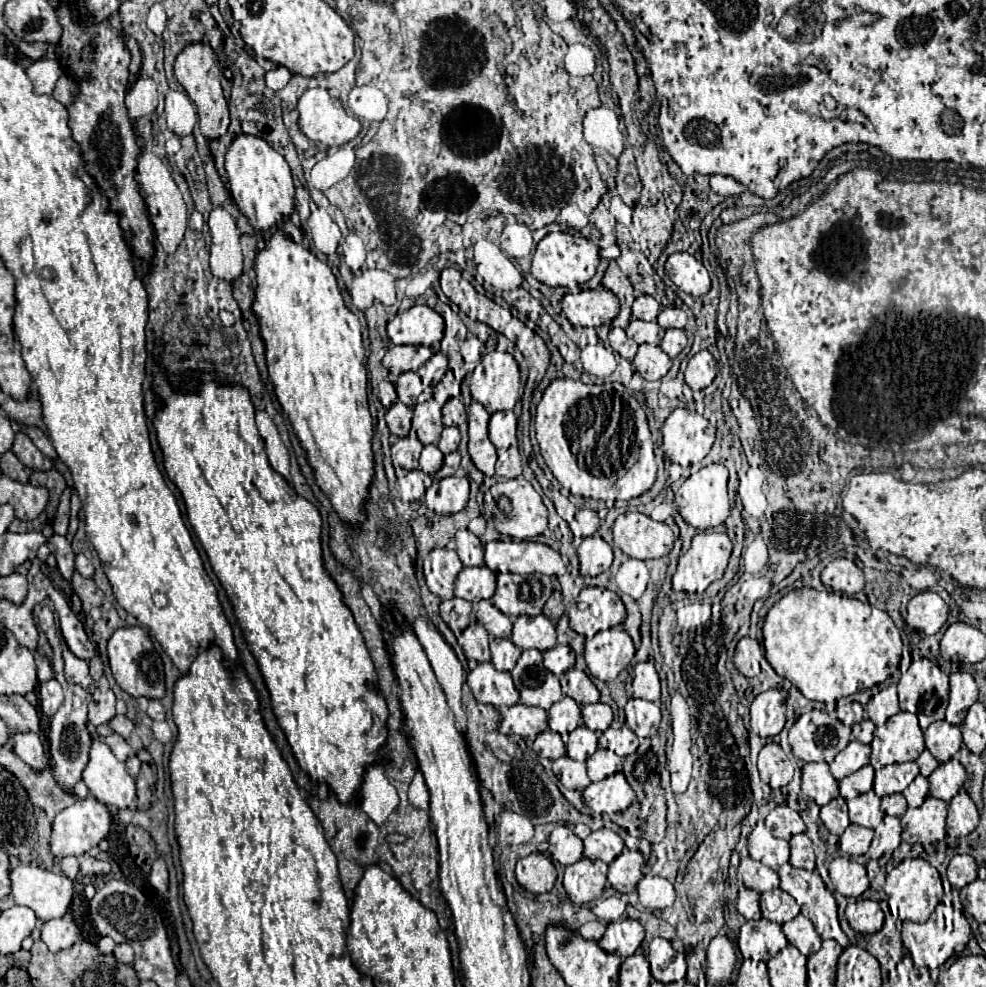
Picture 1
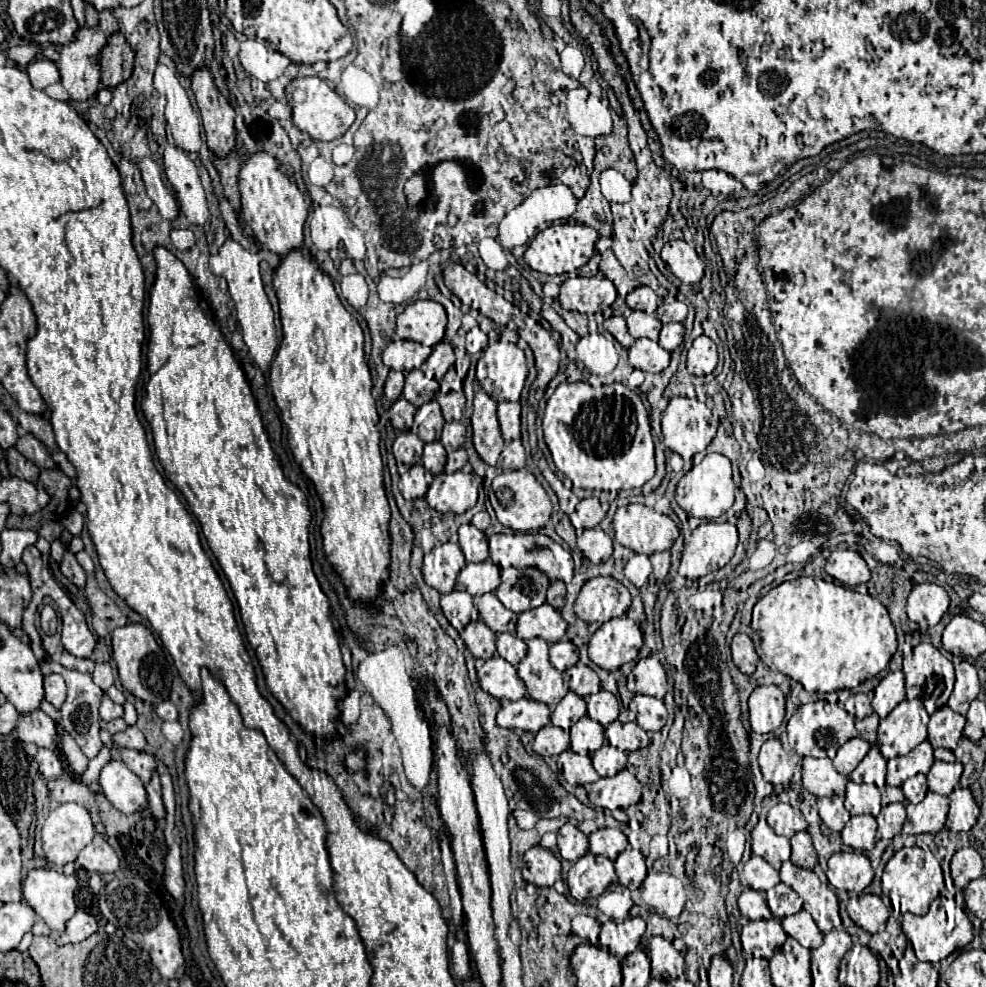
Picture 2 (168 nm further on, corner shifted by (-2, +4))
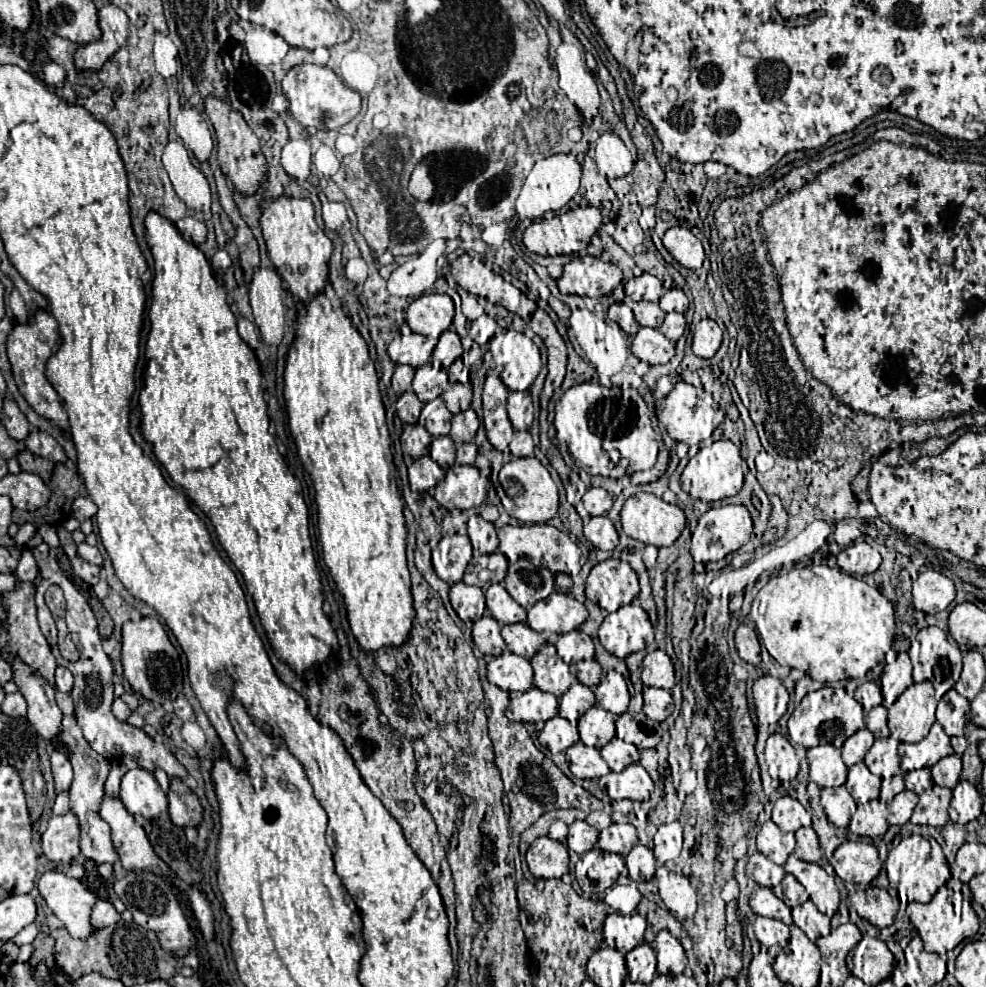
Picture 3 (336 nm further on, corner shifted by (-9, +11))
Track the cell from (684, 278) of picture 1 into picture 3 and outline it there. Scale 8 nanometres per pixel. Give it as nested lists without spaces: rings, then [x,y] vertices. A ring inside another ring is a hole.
[[[672,227],[662,237],[668,253],[686,269],[700,269],[704,263],[704,247],[700,239],[692,235],[686,227]]]

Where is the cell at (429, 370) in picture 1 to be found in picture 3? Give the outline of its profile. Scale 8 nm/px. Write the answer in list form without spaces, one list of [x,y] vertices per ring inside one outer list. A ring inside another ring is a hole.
[[[448,331],[448,333],[440,335],[438,345],[432,353],[432,363],[440,365],[442,369],[448,369],[460,355],[462,355],[460,337],[456,335],[456,331]]]

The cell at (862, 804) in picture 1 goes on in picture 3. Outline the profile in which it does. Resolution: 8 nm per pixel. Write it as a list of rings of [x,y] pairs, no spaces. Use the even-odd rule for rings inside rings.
[[[856,763],[848,771],[846,789],[852,793],[858,805],[874,801],[880,797],[880,777],[872,775],[864,763]]]

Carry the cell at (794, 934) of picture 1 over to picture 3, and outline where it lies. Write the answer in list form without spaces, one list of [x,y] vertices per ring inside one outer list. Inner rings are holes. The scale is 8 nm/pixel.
[[[806,901],[792,909],[794,923],[808,935],[810,941],[816,941],[818,937],[826,937],[830,933],[830,919],[820,913],[812,901]]]

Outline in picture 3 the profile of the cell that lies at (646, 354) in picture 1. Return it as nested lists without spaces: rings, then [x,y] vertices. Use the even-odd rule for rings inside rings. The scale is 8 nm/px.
[[[640,327],[630,345],[632,355],[648,365],[664,365],[674,357],[674,343],[660,329]]]

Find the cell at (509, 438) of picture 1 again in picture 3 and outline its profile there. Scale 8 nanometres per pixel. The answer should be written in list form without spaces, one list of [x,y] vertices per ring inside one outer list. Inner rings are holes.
[[[510,393],[508,395],[508,415],[512,421],[512,427],[516,431],[528,429],[534,419],[534,409],[532,409],[532,399],[530,393]]]

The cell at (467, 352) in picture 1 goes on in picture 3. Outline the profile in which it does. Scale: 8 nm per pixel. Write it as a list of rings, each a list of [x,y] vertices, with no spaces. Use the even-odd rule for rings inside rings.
[[[483,314],[472,322],[470,336],[474,342],[483,345],[493,337],[497,327],[497,322],[493,318]]]

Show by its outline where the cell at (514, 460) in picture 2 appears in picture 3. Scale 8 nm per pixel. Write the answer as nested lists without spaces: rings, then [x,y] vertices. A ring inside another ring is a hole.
[[[516,431],[510,443],[510,451],[514,457],[528,457],[534,451],[534,441],[528,431]]]

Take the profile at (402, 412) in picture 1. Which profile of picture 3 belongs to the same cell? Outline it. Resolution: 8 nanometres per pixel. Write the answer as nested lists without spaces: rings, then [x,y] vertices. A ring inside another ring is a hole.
[[[412,389],[404,391],[400,397],[398,397],[398,417],[404,421],[404,423],[416,423],[418,417],[420,417],[420,411],[422,411],[422,403],[418,401],[416,393]]]

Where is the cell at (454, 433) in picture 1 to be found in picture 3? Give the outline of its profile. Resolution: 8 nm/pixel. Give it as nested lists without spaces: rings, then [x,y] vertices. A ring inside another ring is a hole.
[[[466,409],[464,413],[458,413],[454,415],[452,419],[452,431],[450,431],[450,437],[456,445],[462,445],[462,443],[468,443],[474,439],[476,431],[478,431],[478,417],[472,409]]]

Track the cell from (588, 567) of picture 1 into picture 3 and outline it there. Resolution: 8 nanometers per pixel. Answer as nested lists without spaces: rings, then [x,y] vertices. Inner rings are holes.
[[[606,515],[600,517],[592,517],[586,525],[584,525],[584,537],[602,551],[614,551],[614,547],[618,545],[618,533],[616,527],[612,525],[612,521]]]

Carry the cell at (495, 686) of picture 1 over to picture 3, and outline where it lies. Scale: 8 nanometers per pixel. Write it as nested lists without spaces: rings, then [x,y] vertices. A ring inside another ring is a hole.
[[[504,649],[486,665],[488,681],[504,691],[528,691],[532,687],[530,661]]]

